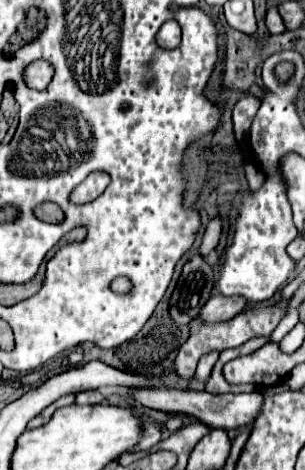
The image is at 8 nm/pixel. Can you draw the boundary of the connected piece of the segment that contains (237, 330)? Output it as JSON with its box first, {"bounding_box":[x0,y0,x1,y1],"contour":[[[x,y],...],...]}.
{"bounding_box":[174,305,286,379],"contour":[[[270,305],[270,307],[246,309],[246,311],[238,313],[236,317],[232,317],[230,321],[224,321],[224,323],[204,323],[198,317],[192,319],[192,323],[190,323],[190,337],[178,349],[178,355],[174,359],[174,373],[178,377],[182,377],[182,379],[192,379],[200,355],[204,355],[204,353],[208,353],[212,349],[224,351],[224,349],[230,349],[230,347],[238,347],[238,345],[242,345],[242,343],[246,343],[248,339],[254,339],[254,337],[268,337],[276,329],[276,325],[280,323],[280,319],[284,315],[286,315],[286,309],[282,309],[278,305]]]}

